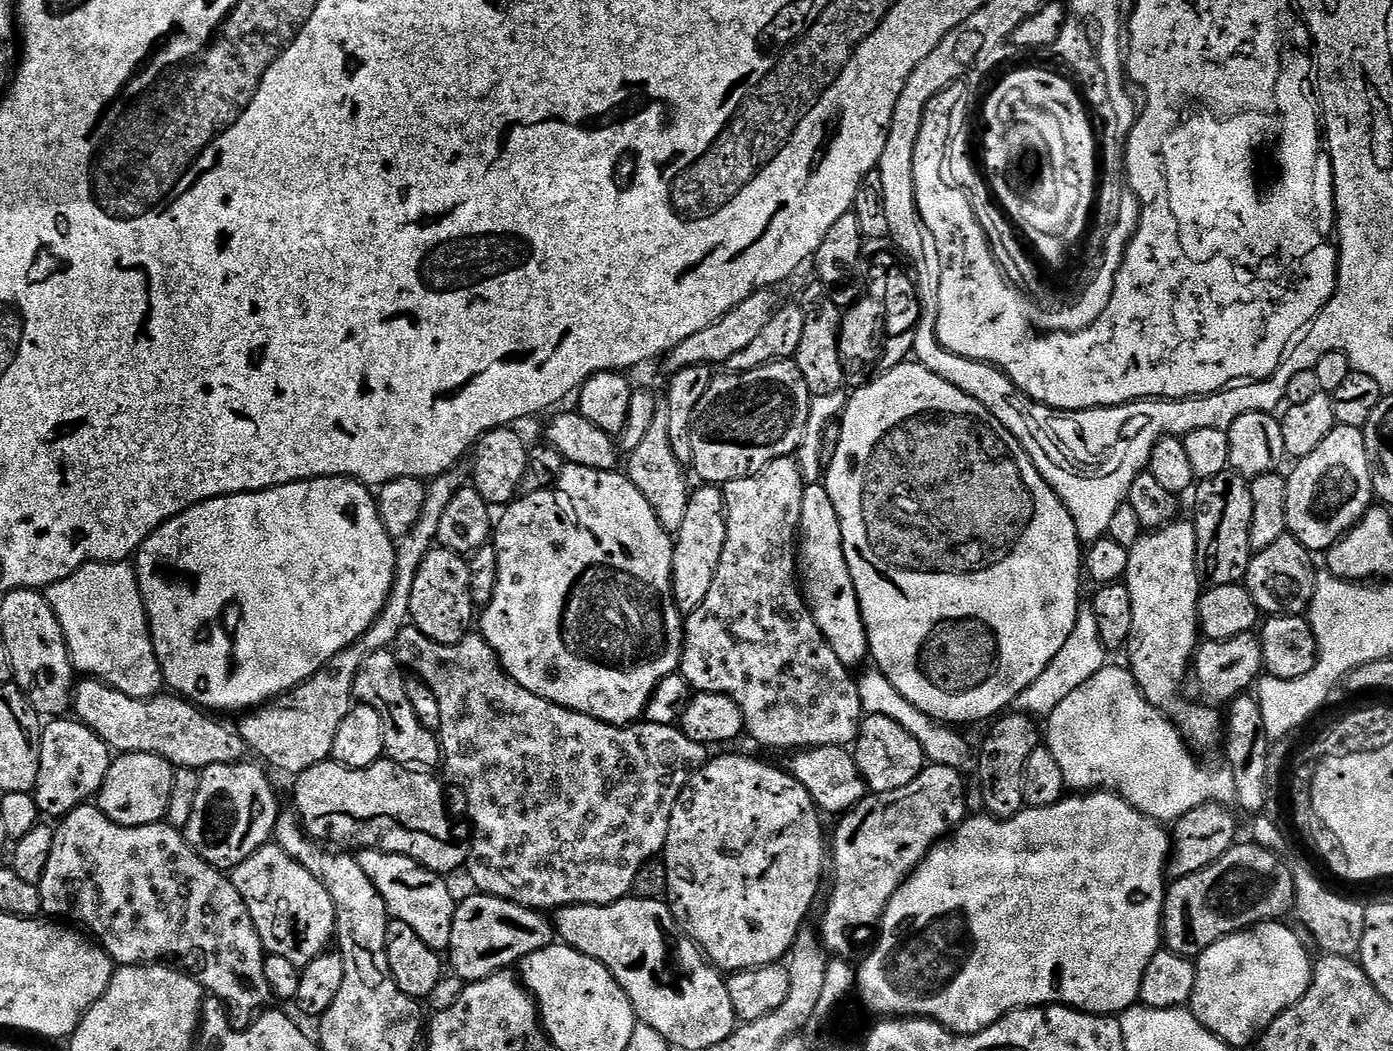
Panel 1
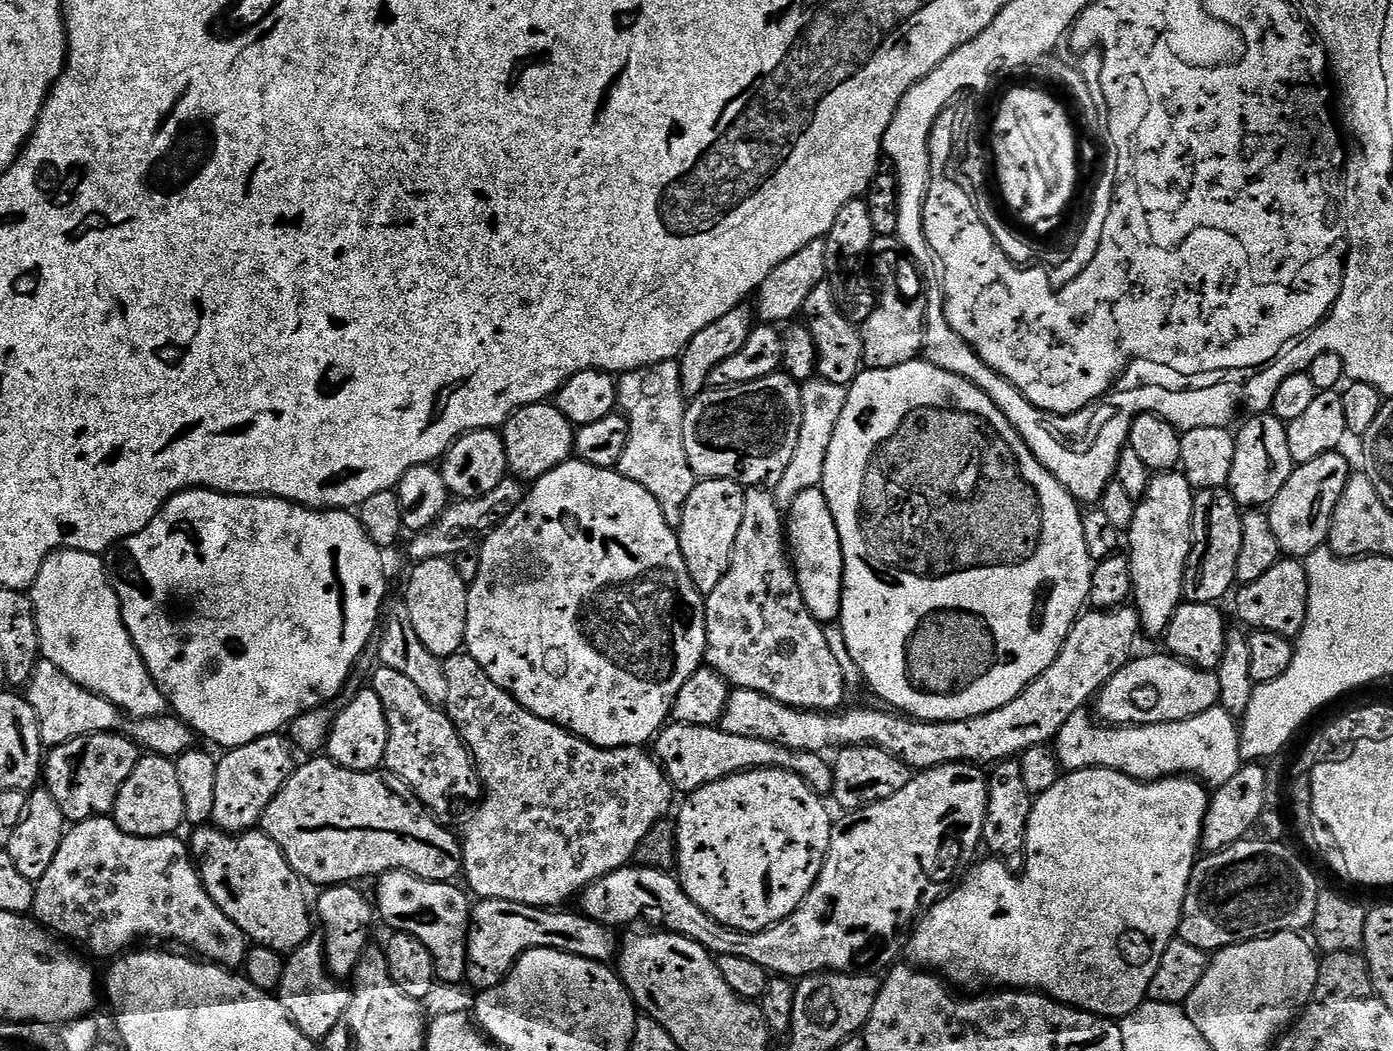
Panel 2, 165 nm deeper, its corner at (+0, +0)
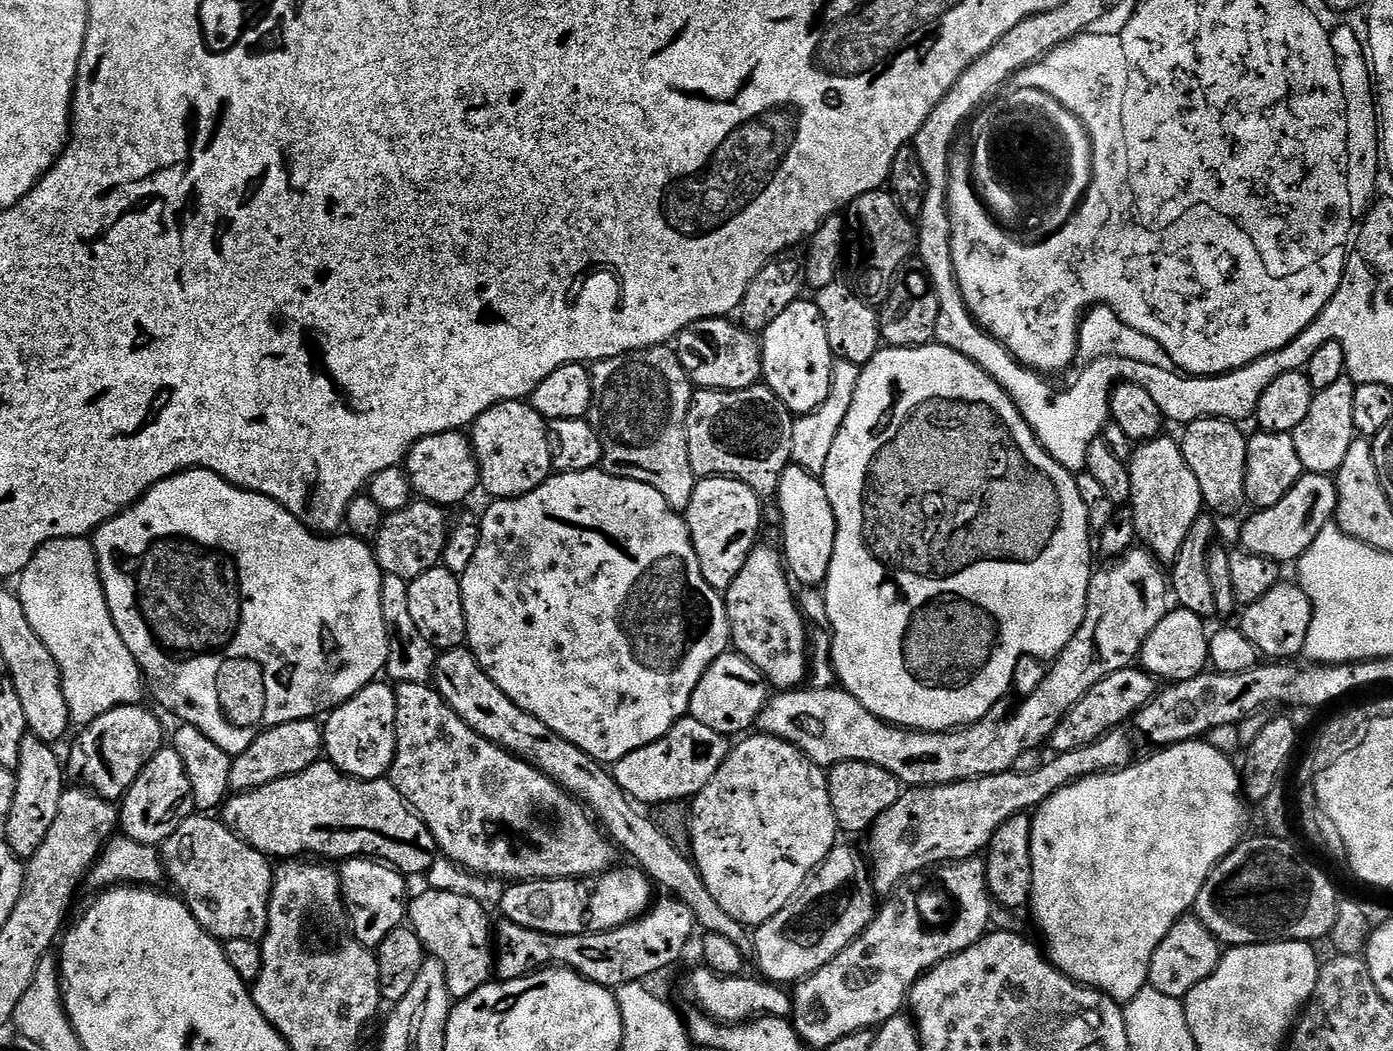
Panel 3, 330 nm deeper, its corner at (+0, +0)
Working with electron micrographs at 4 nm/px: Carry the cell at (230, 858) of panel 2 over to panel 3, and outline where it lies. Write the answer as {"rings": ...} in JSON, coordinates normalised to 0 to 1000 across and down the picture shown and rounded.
{"rings":[[[139,775],[119,797],[114,808],[118,820],[118,833],[127,845],[128,855],[134,860],[139,873],[151,891],[160,896],[168,892],[189,895],[192,887],[192,867],[195,853],[195,835],[197,822],[182,805],[179,805],[172,795],[169,795],[161,784],[160,779],[152,775]]]}

